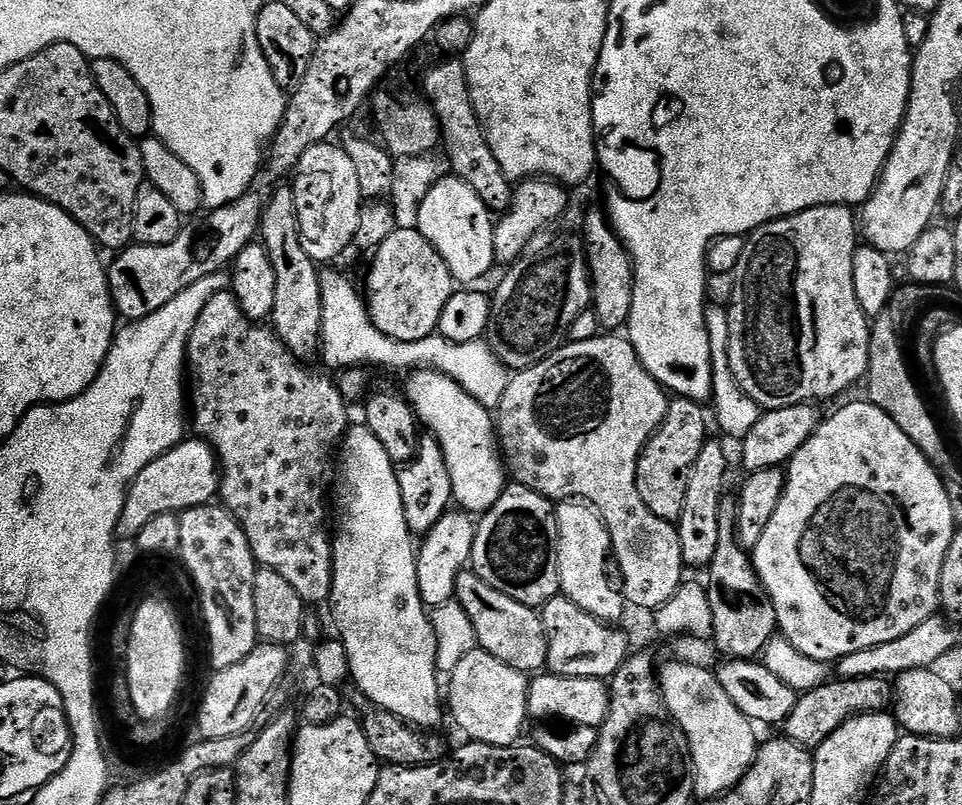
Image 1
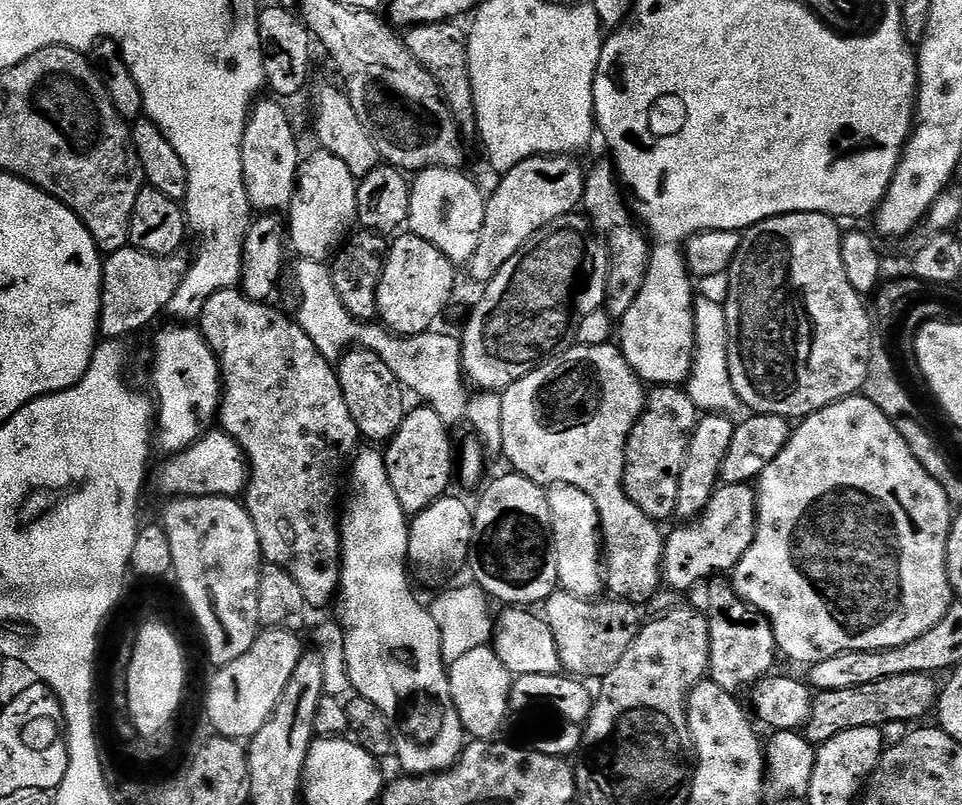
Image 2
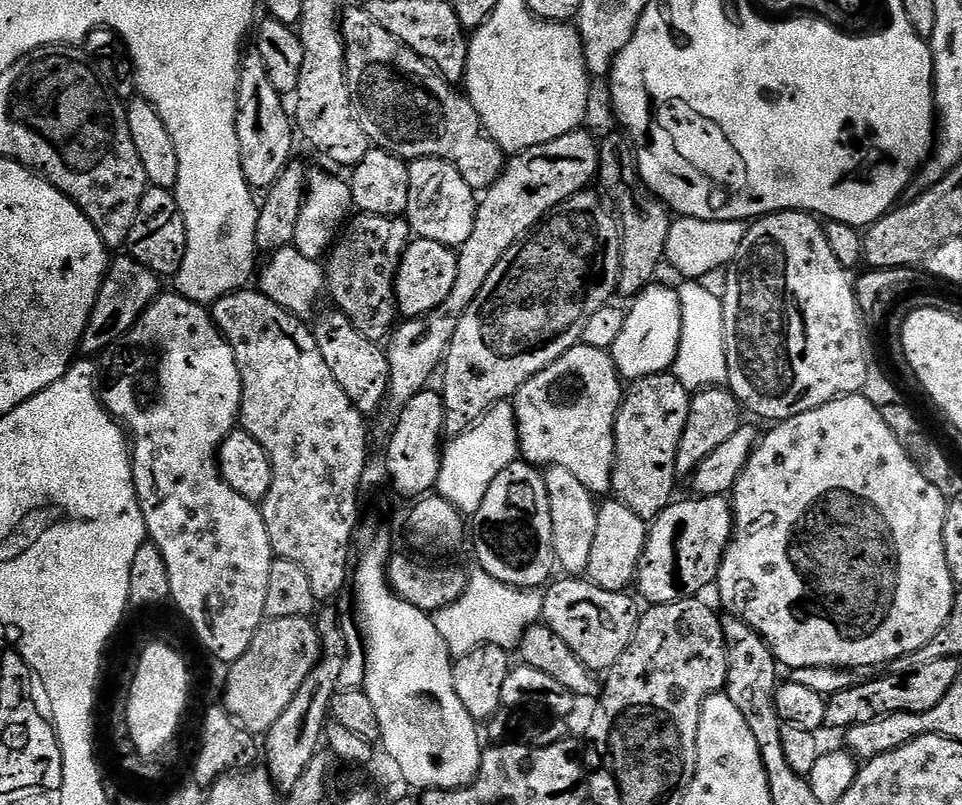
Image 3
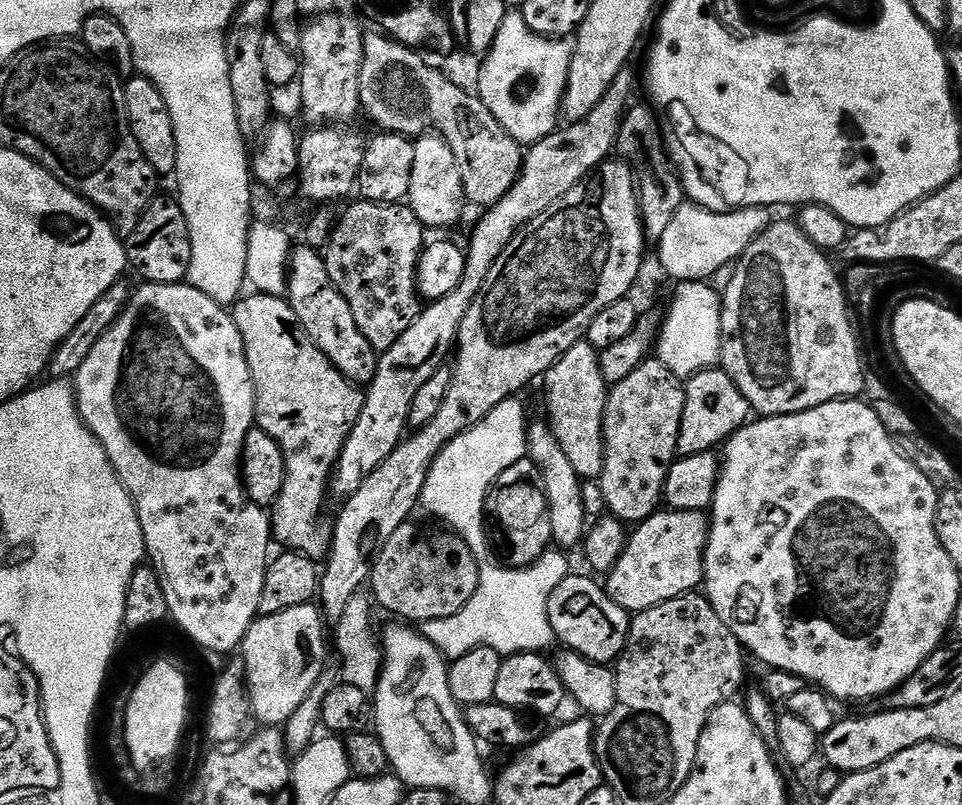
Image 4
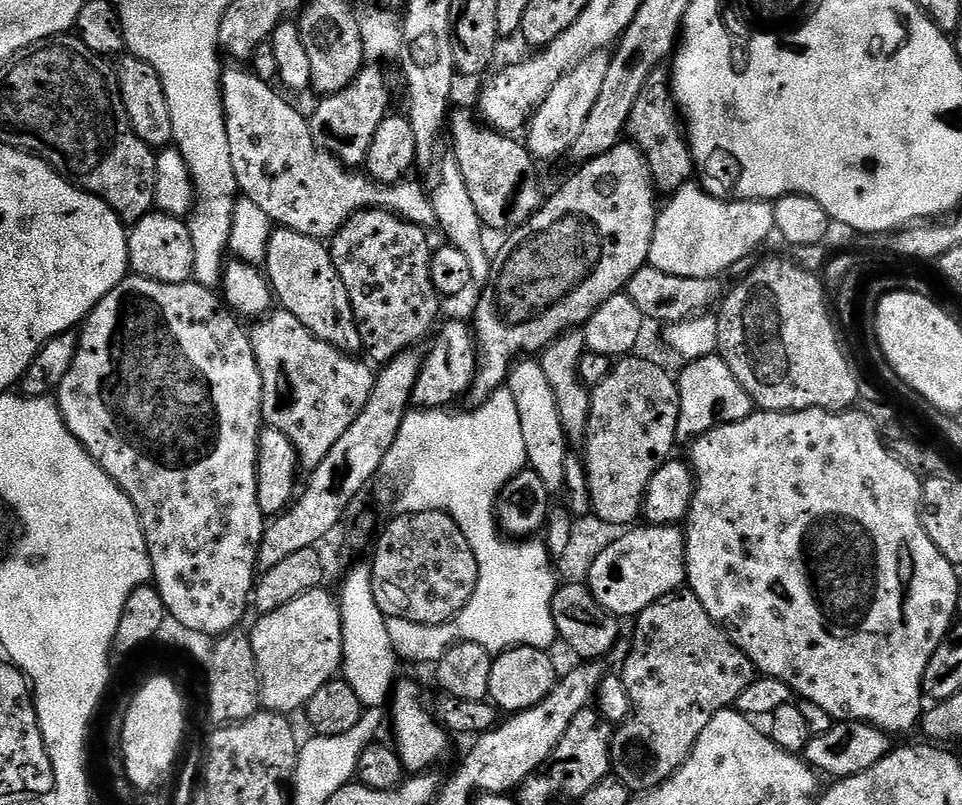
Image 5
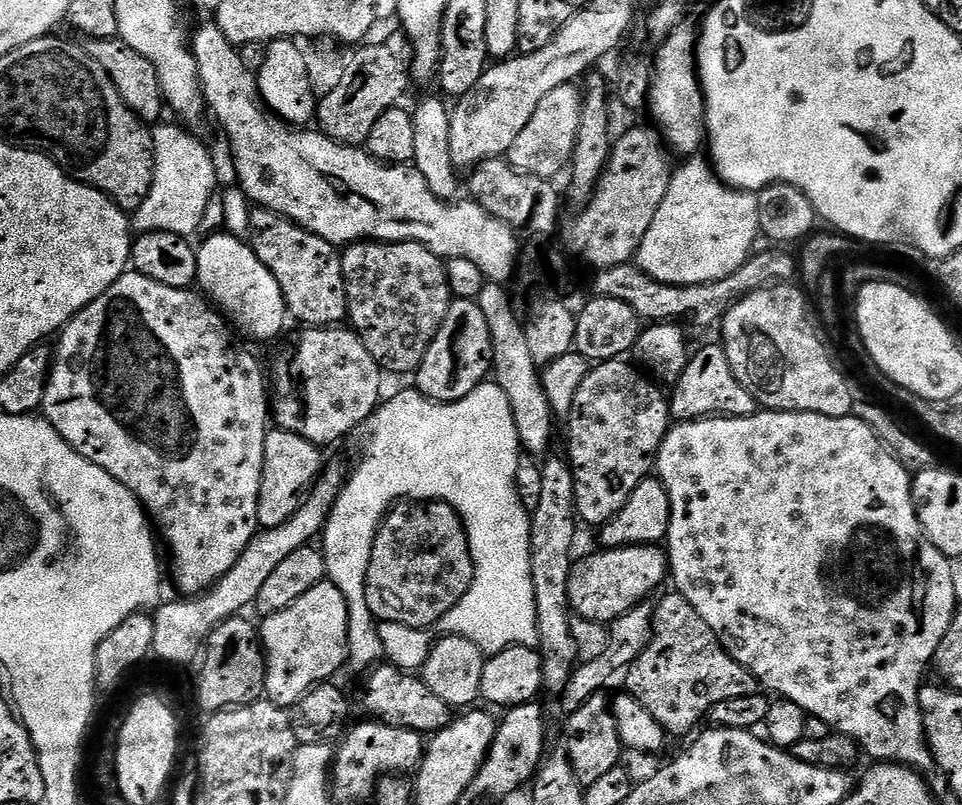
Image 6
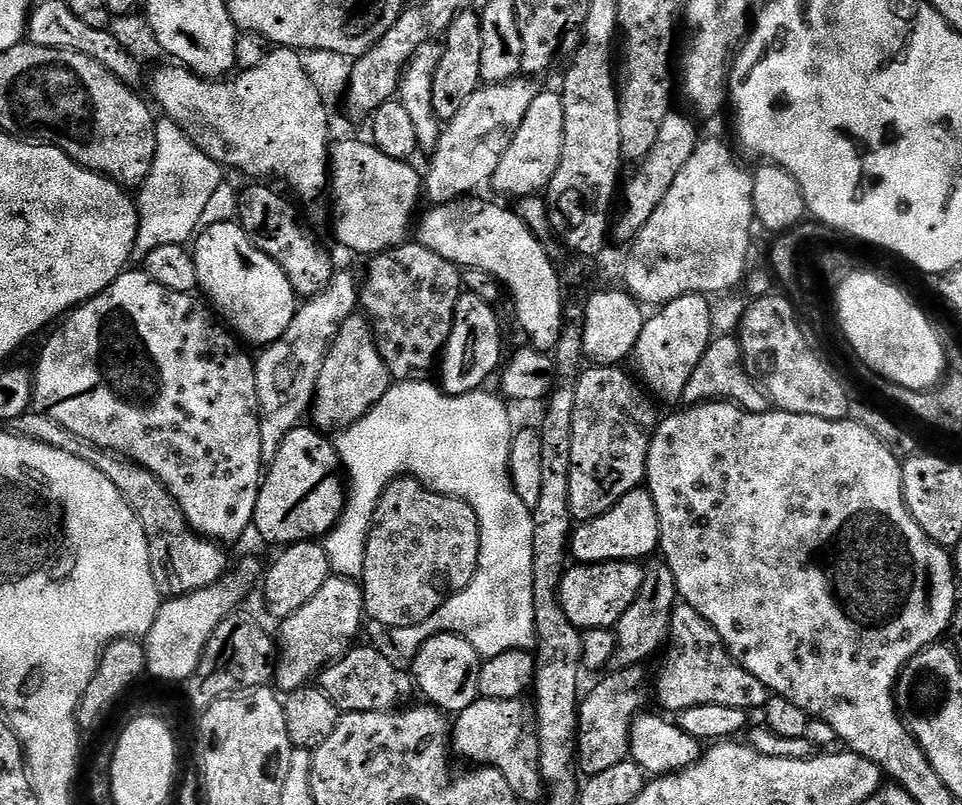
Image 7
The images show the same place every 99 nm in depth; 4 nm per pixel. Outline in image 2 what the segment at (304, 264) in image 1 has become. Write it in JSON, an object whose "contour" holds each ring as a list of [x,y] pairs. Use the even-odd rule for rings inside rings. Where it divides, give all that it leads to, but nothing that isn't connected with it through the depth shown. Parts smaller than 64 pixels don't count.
{"contour":[[[257,99],[248,113],[246,130],[242,134],[242,178],[248,191],[249,205],[260,214],[280,214],[292,206],[292,195],[296,192],[296,175],[300,172],[302,151],[296,145],[296,132],[292,129],[292,120],[283,108],[281,101]]]}

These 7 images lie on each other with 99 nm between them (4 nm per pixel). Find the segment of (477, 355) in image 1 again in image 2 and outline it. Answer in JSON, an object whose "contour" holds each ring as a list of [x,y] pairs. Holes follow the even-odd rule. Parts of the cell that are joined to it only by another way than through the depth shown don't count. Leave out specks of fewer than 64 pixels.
{"contour":[[[300,260],[296,268],[296,286],[300,294],[300,306],[296,321],[307,337],[314,342],[318,352],[333,362],[339,361],[351,346],[370,350],[377,354],[386,366],[394,372],[405,391],[414,392],[436,414],[448,429],[463,422],[476,428],[475,435],[485,449],[499,449],[502,430],[499,423],[484,420],[480,424],[480,412],[499,414],[502,400],[499,393],[471,393],[468,396],[466,378],[461,366],[461,339],[450,334],[429,330],[421,335],[400,337],[376,322],[354,319],[342,305],[334,289],[331,269],[323,261]]]}

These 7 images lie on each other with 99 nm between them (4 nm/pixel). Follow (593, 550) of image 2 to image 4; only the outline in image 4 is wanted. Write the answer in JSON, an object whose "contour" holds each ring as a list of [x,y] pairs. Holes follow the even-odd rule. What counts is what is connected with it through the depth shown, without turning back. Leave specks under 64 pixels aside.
{"contour":[[[533,419],[528,426],[527,459],[534,462],[538,474],[542,478],[544,493],[548,499],[550,510],[550,526],[552,527],[553,541],[561,549],[569,550],[581,543],[586,535],[584,524],[584,492],[580,489],[582,478],[574,470],[570,458],[566,458],[566,450],[558,446],[558,438],[543,419]]]}

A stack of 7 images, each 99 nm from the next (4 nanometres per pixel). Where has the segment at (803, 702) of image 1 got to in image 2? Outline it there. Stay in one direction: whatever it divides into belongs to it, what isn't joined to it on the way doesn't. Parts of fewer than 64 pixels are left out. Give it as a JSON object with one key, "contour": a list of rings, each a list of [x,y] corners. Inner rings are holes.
{"contour":[[[923,672],[922,674],[894,674],[894,678],[882,678],[878,682],[870,682],[870,686],[854,686],[846,690],[826,690],[816,692],[812,698],[812,713],[806,725],[806,735],[811,744],[826,743],[834,734],[842,734],[846,730],[854,730],[862,726],[880,728],[884,724],[904,724],[907,720],[920,720],[924,715],[931,713],[938,703],[941,685],[936,684],[935,675]]]}

